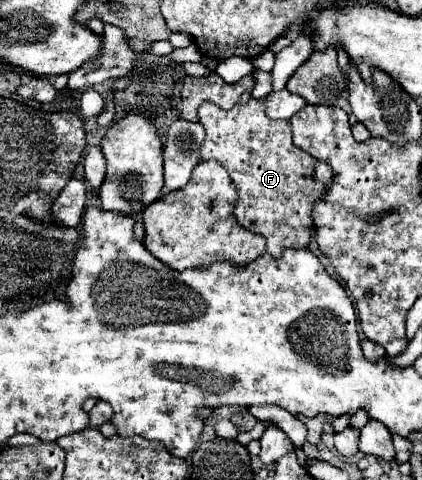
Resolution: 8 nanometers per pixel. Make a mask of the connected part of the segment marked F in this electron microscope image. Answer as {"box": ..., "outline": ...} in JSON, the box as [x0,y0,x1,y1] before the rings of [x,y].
{"box":[198,99,332,257],"outline":[[[250,99],[246,105],[236,105],[230,111],[224,111],[212,103],[206,103],[206,105],[200,105],[198,117],[206,129],[202,159],[220,161],[220,165],[228,171],[230,179],[238,187],[240,199],[234,209],[236,221],[244,229],[252,233],[260,233],[266,239],[266,251],[272,257],[280,257],[282,251],[288,247],[308,247],[314,233],[312,209],[316,205],[316,199],[322,199],[326,195],[326,189],[332,183],[332,169],[328,169],[328,165],[322,163],[320,159],[312,159],[308,153],[298,149],[292,143],[290,123],[268,119],[264,115],[260,99]]]}

